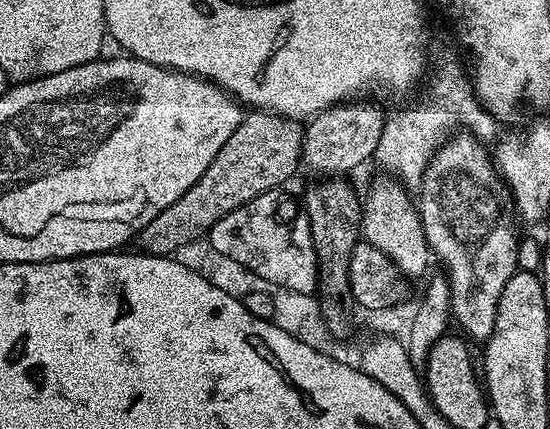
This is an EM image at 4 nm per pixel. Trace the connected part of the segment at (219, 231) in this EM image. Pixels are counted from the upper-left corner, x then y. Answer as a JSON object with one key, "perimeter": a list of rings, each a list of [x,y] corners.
{"perimeter":[[[278,188],[268,190],[245,206],[235,208],[235,212],[227,212],[223,220],[219,220],[209,229],[207,239],[218,252],[223,252],[231,260],[250,269],[257,276],[269,282],[270,287],[282,286],[293,294],[309,296],[317,289],[317,258],[313,247],[311,224],[308,222],[308,213],[300,201],[297,202],[288,194],[288,189]]]}

